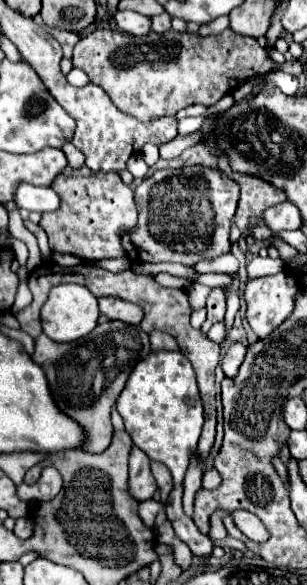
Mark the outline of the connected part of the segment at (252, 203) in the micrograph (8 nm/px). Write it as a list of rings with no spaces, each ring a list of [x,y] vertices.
[[[220,155],[220,159],[218,159],[218,169],[224,175],[228,175],[232,181],[236,181],[238,187],[240,187],[240,201],[238,201],[238,211],[236,211],[234,223],[244,231],[248,227],[248,219],[252,215],[256,215],[256,217],[260,217],[260,225],[254,229],[252,237],[256,237],[256,239],[270,237],[270,231],[262,223],[262,213],[268,207],[286,201],[284,193],[280,193],[280,189],[272,189],[272,185],[268,185],[266,181],[260,181],[258,177],[232,173],[232,169],[228,165],[228,159],[224,155]]]

